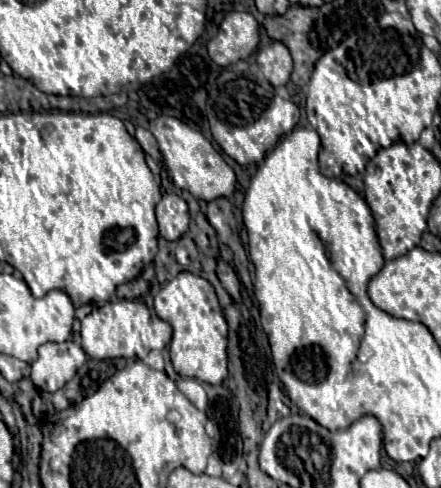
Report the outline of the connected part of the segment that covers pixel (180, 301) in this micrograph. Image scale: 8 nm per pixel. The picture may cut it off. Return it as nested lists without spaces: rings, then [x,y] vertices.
[[[180,272],[154,296],[154,310],[174,328],[170,342],[170,360],[174,370],[182,378],[196,378],[206,384],[222,384],[229,375],[226,364],[228,324],[218,304],[214,286],[200,276]]]

